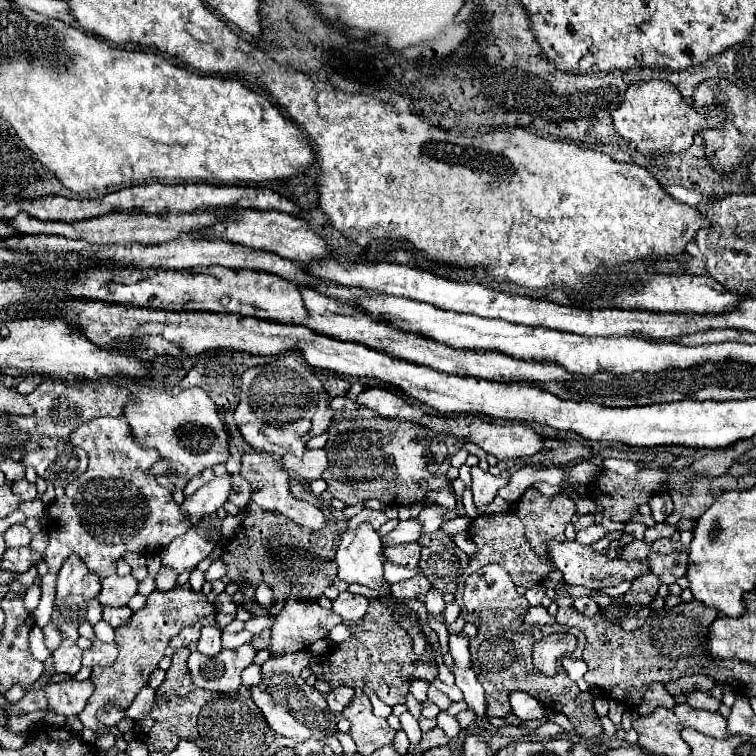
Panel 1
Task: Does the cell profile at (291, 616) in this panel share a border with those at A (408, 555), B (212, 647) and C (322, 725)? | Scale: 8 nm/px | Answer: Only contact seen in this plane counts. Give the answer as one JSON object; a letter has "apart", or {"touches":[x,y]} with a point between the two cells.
{"A":"apart","B":"apart","C":{"touches":[290,653]}}

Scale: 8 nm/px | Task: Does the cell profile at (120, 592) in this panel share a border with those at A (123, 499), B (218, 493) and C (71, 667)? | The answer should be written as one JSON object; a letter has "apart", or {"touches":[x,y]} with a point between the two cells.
{"A":{"touches":[107,575]},"B":"apart","C":"apart"}

